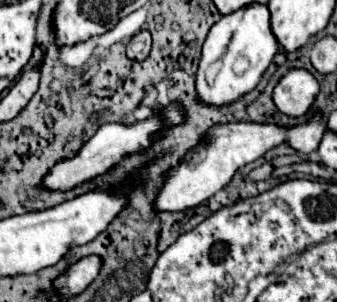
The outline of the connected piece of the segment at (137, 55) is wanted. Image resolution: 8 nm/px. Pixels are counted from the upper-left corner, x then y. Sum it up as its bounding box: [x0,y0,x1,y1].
[127,30,151,62]

